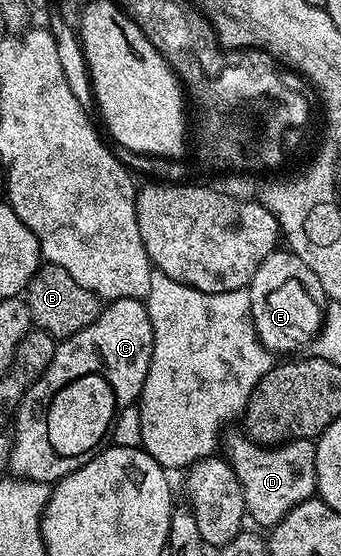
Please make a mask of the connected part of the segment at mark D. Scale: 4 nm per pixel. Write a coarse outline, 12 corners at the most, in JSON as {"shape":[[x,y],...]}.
{"shape":[[223,438],[244,512],[271,527],[317,496],[315,440]]}

